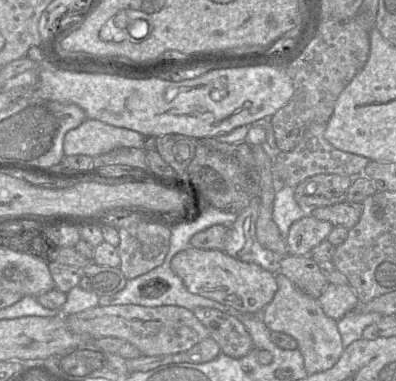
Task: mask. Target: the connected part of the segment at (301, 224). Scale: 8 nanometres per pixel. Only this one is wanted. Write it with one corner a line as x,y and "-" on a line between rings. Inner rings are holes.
307,214
294,222
289,229
286,240
289,254
309,256
314,247
327,239
333,227
331,223

